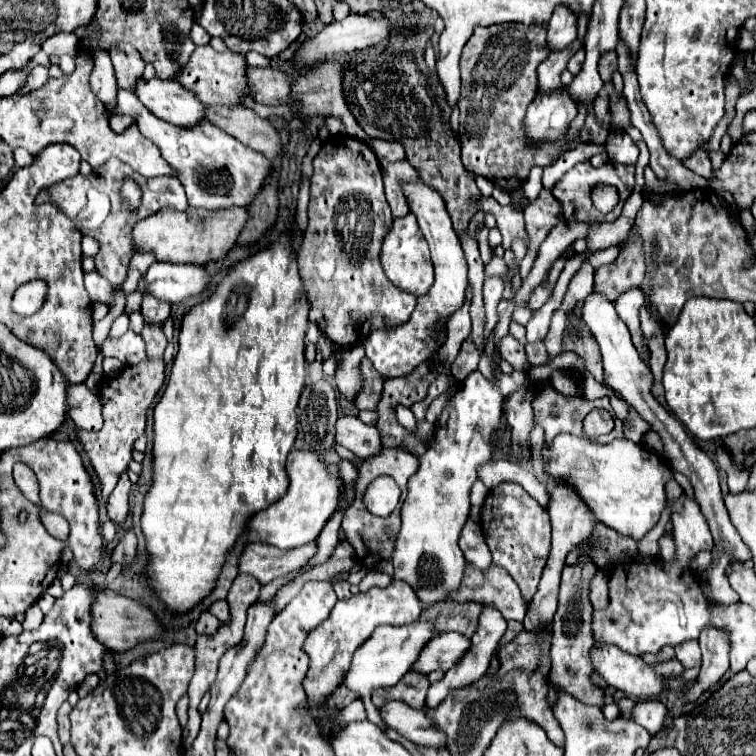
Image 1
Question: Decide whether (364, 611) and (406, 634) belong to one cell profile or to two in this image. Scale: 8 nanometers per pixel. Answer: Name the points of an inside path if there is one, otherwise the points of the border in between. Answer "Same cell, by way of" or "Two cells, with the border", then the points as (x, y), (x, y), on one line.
Two cells, with the border (342, 684), (342, 676), (346, 673), (346, 670), (350, 669), (353, 653), (369, 637), (372, 637), (377, 627), (381, 625), (401, 626), (418, 622)

